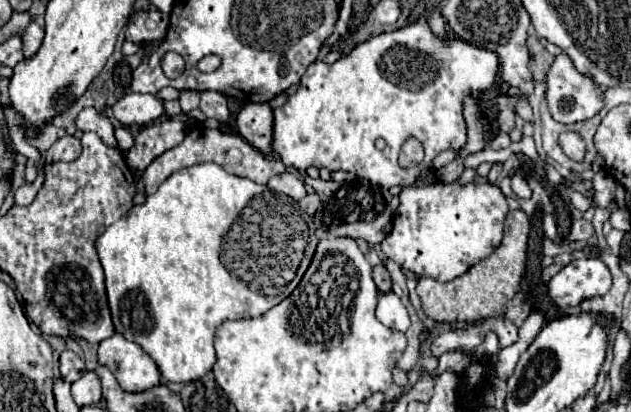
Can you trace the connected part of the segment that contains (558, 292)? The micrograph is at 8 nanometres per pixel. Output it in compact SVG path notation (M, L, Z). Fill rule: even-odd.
M599 257L577 259L565 265L547 285L547 295L557 307L579 305L587 297L605 295L611 289L611 273Z

